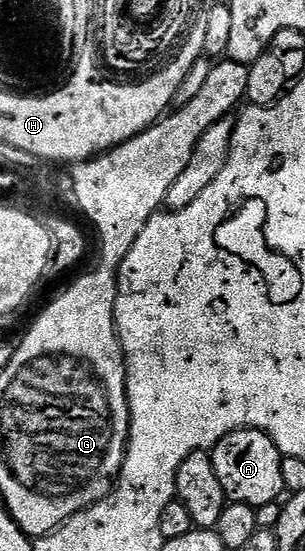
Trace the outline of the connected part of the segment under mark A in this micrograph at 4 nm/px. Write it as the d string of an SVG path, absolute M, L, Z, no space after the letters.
M247 427L233 431L213 447L212 458L216 477L220 477L220 489L224 489L229 502L243 503L257 509L269 503L278 503L281 495L284 495L284 457L278 452L277 445L262 431Z

